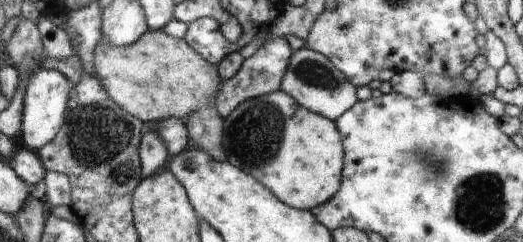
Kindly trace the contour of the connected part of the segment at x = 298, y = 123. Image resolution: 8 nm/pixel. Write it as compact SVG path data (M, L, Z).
M281 90L255 99L247 99L246 102L239 104L230 116L223 119L222 140L225 159L230 164L235 168L241 168L243 172L250 173L279 201L290 205L291 208L311 211L313 208L321 207L337 194L341 186L345 154L336 122L305 109L293 97Z

